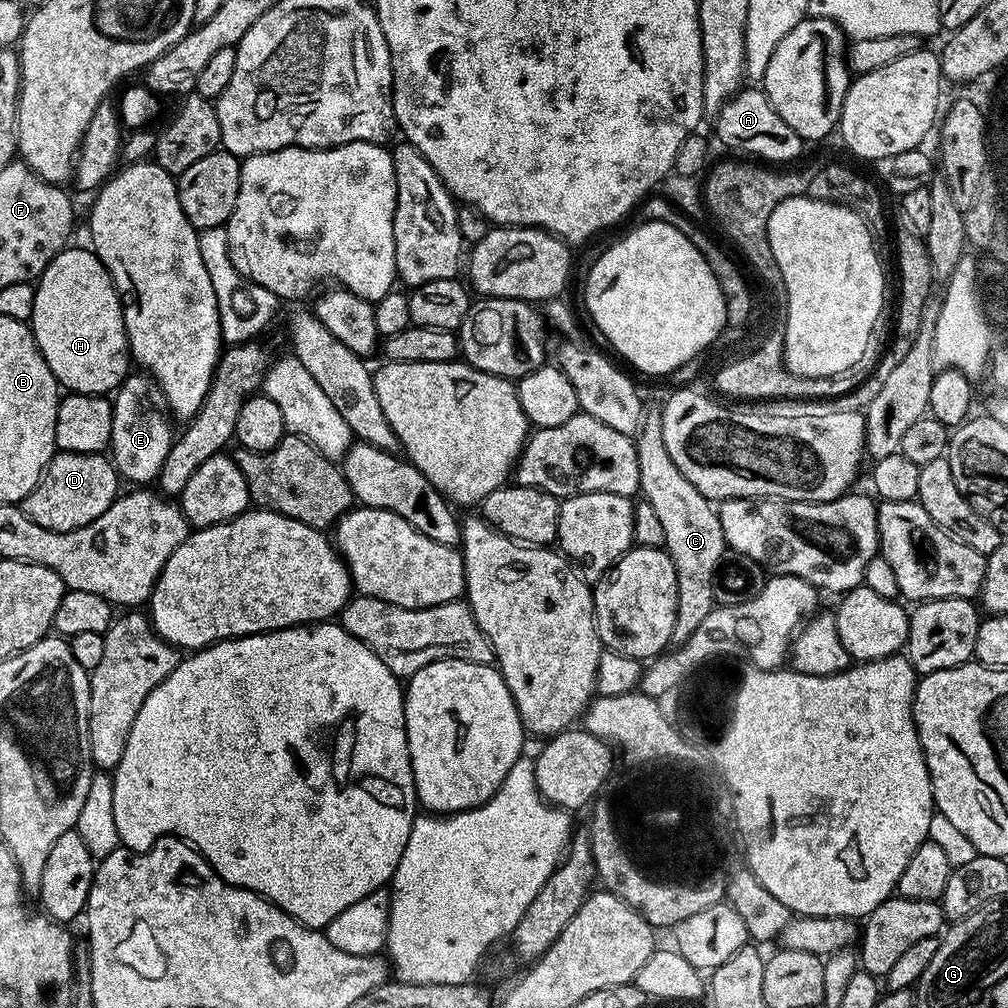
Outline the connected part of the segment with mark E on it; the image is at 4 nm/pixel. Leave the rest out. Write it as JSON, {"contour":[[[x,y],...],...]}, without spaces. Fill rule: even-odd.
{"contour":[[[129,374],[125,376],[124,381],[120,383],[120,387],[114,393],[112,429],[110,430],[110,459],[113,466],[116,467],[116,475],[121,481],[129,480],[132,486],[148,486],[151,485],[148,484],[151,480],[153,483],[160,479],[160,471],[166,462],[166,454],[170,454],[174,431],[172,432],[173,421],[170,419],[169,413],[162,410],[158,403],[161,395],[159,388],[156,387],[155,380],[144,374],[139,375]]]}

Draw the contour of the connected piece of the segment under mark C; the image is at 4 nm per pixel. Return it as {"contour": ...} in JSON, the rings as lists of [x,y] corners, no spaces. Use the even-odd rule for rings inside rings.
{"contour":[[[649,411],[641,420],[634,443],[638,454],[639,495],[650,502],[660,520],[666,534],[664,548],[674,562],[678,578],[678,610],[674,614],[671,643],[679,646],[687,642],[698,626],[702,626],[706,614],[717,607],[716,571],[720,568],[720,559],[726,553],[722,522],[713,501],[706,499],[698,486],[694,486],[694,482],[690,482],[690,478],[686,478],[686,474],[674,466],[674,458],[670,458],[670,450],[666,450],[659,411]]]}

